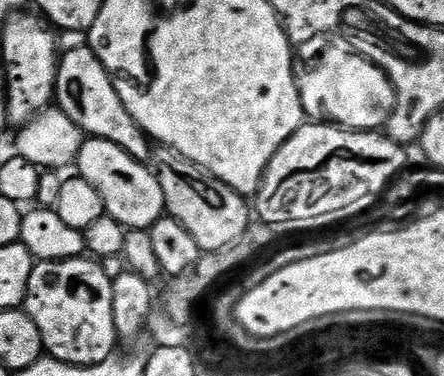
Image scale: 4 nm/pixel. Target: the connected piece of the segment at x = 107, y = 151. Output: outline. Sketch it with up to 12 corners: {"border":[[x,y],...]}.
{"border":[[87,138],[78,177],[106,217],[150,230],[164,217],[156,171],[109,140]]}

